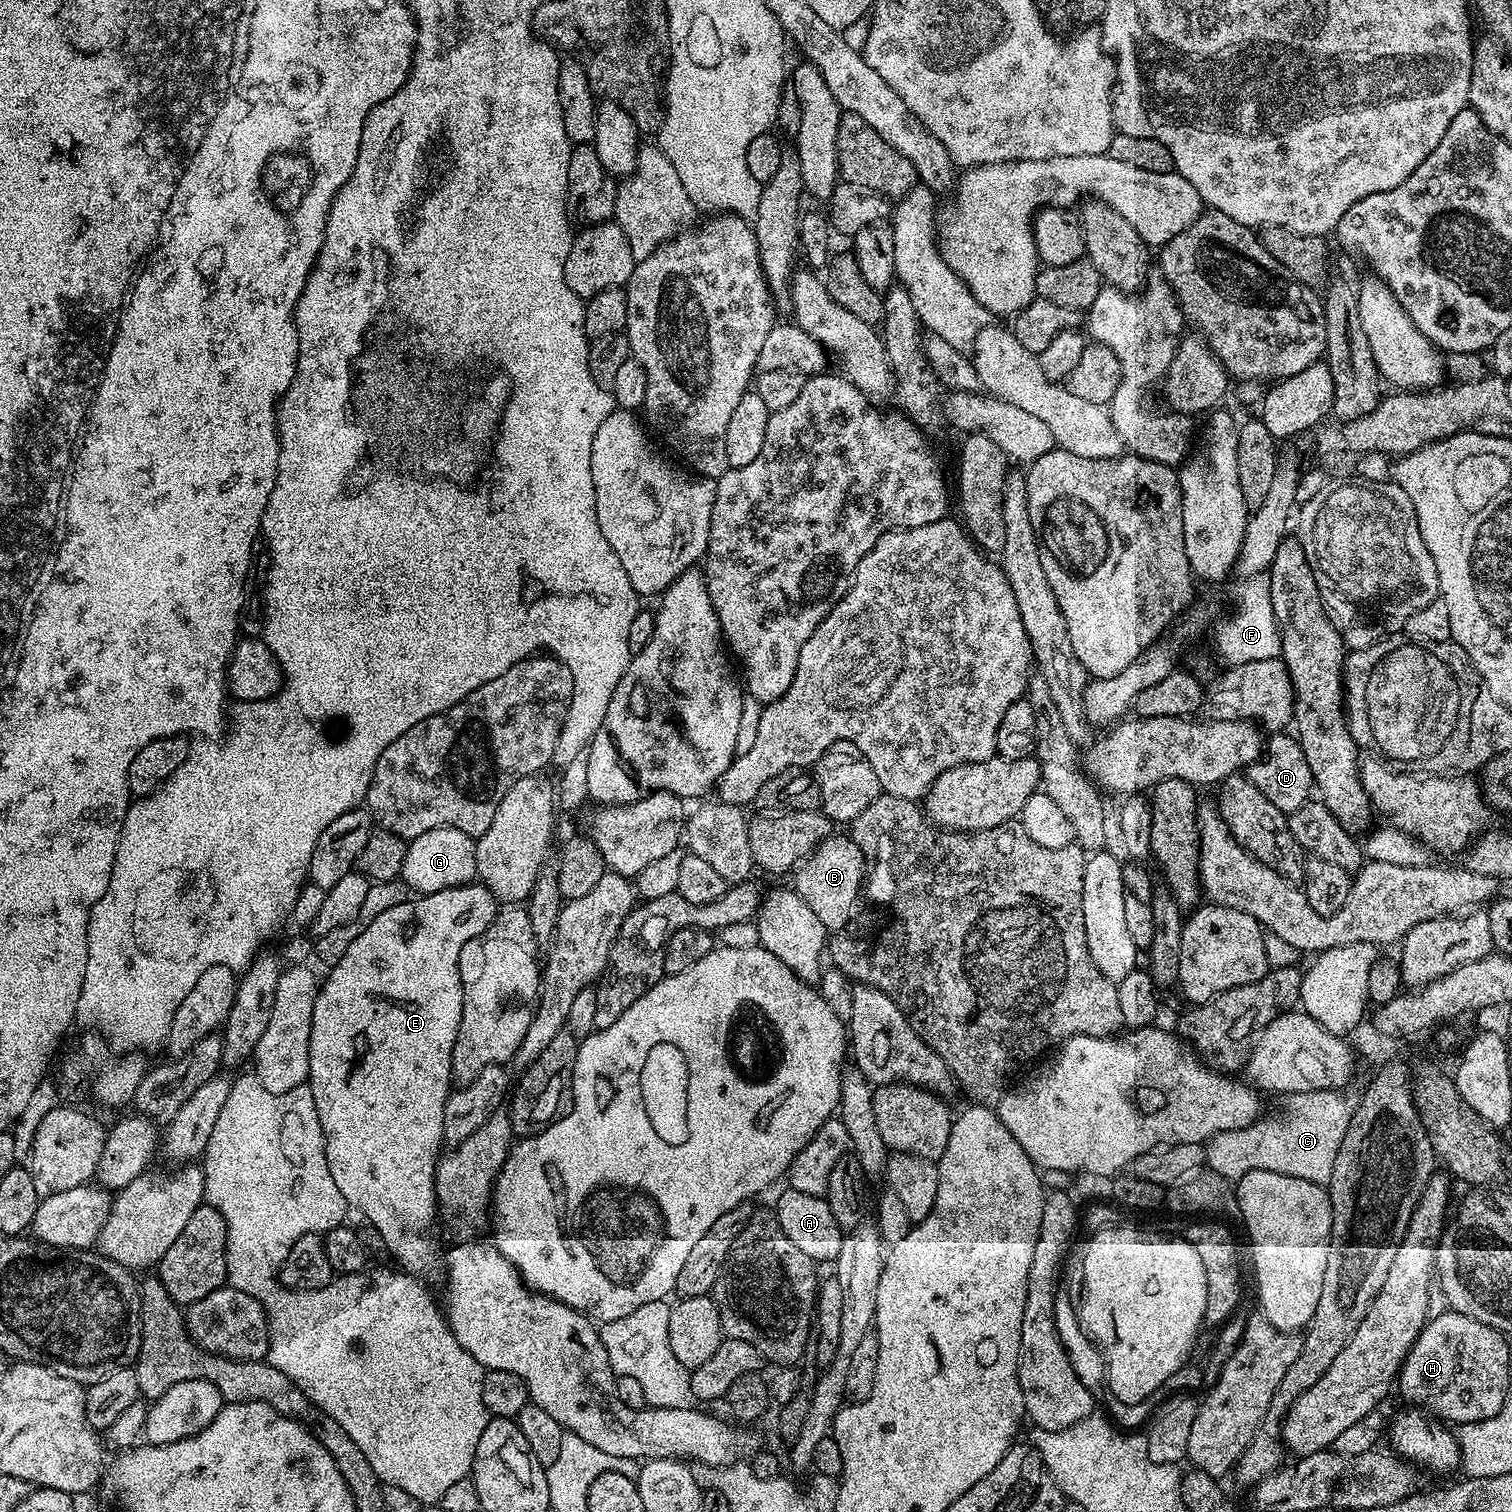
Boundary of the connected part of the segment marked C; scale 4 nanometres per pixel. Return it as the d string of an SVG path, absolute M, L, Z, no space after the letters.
M1318 1090L1285 1095L1284 1109L1277 1116L1265 1115L1250 1126L1223 1132L1207 1141L1207 1167L1229 1182L1240 1180L1250 1174L1250 1170L1270 1170L1274 1174L1327 1185L1354 1107L1353 1101L1348 1101L1344 1094L1340 1090Z

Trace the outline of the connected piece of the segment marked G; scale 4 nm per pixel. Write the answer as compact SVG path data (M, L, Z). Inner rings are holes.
M435 828L407 841L406 862L402 862L399 879L413 893L429 896L438 890L450 890L477 879L476 840L457 828Z

